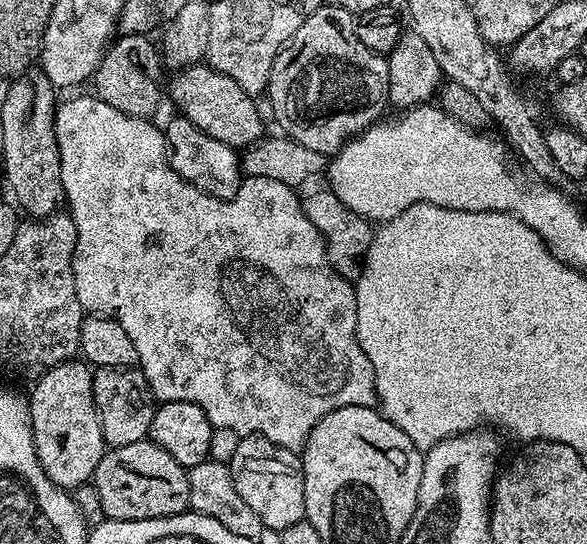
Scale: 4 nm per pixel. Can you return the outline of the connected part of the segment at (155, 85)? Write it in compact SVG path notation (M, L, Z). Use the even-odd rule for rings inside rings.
M124 33L117 36L109 44L100 60L100 66L96 69L95 96L101 97L106 103L110 103L110 107L118 107L118 111L131 117L151 118L151 113L160 105L162 57L158 52L157 42L155 45L152 39L143 33Z

